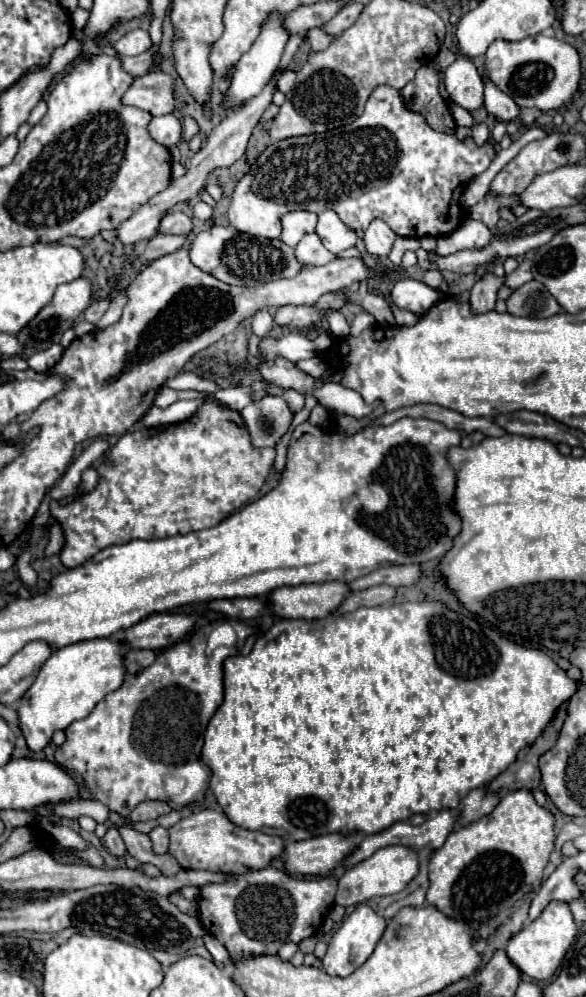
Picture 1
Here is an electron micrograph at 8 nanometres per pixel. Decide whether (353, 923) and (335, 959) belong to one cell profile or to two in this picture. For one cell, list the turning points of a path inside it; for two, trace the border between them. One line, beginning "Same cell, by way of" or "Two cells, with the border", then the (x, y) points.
Same cell, by way of (345, 946)

